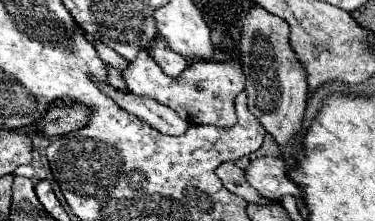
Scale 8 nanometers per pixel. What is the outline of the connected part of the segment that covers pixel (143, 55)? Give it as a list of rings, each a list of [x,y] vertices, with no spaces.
[[[146,50],[138,54],[134,62],[122,72],[130,92],[146,98],[154,98],[156,102],[170,106],[190,124],[214,124],[220,128],[230,128],[236,124],[234,112],[234,98],[238,92],[244,90],[244,74],[238,62],[196,62],[188,66],[182,76],[170,78],[166,76],[158,64],[152,62]]]

